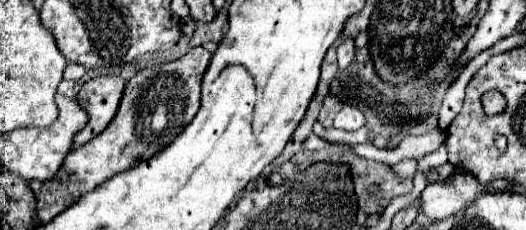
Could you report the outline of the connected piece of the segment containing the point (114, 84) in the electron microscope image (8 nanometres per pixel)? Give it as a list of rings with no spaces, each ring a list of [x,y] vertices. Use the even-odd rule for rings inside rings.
[[[98,76],[82,84],[76,100],[88,114],[88,122],[86,128],[82,128],[78,136],[74,136],[74,148],[90,142],[110,124],[122,100],[124,86],[126,82],[118,76]]]

